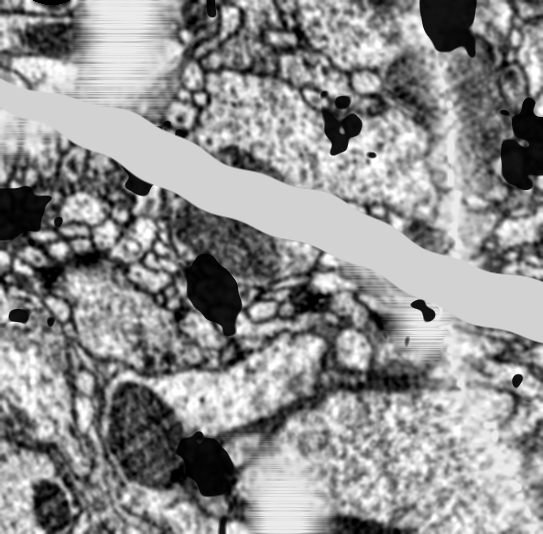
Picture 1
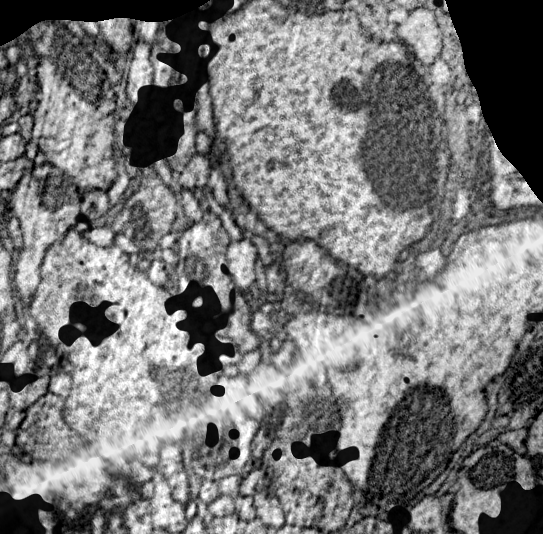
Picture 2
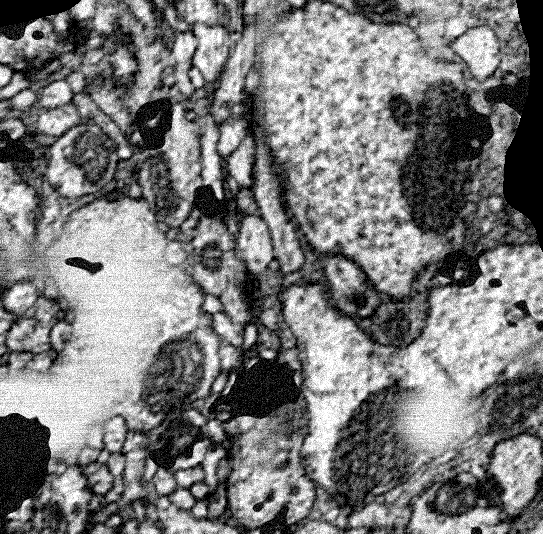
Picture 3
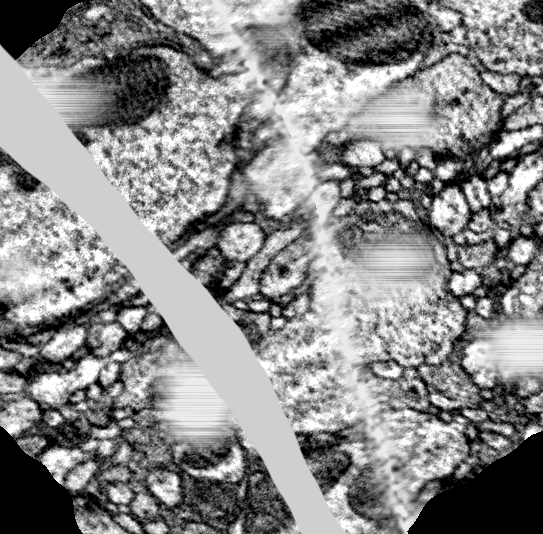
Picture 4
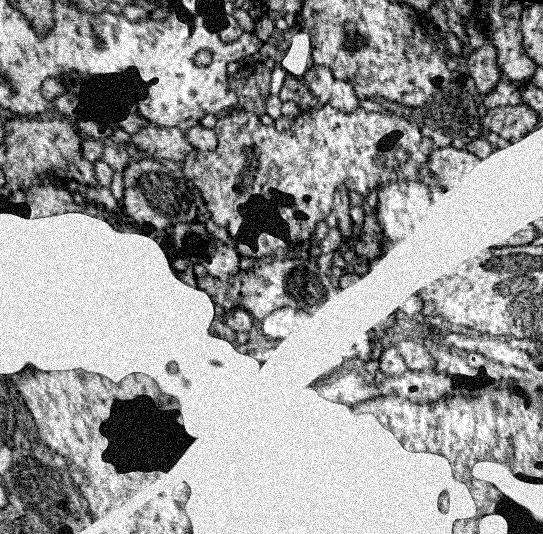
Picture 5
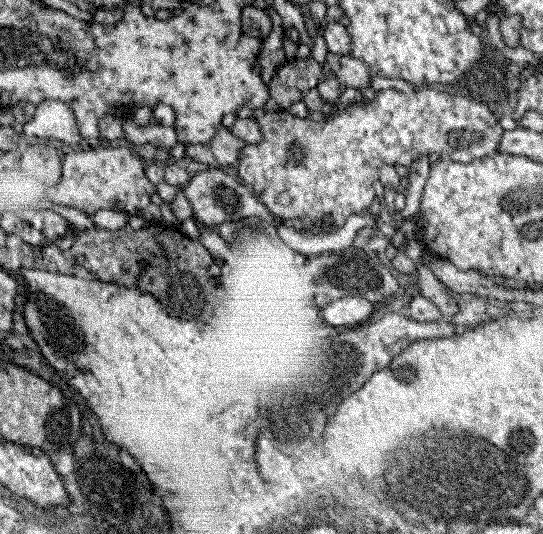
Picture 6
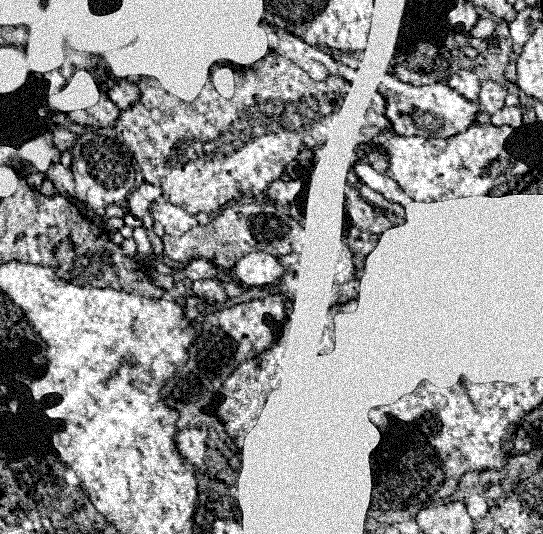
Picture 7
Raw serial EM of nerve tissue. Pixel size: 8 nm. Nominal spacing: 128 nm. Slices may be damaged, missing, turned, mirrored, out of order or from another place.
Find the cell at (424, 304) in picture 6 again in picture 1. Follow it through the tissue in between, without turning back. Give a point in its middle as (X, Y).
(470, 354)

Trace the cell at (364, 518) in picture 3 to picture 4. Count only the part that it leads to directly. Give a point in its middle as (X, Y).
(446, 19)

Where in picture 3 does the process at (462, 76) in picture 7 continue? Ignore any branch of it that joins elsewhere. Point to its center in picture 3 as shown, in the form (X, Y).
(55, 120)

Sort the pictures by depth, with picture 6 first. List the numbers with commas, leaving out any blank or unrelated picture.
6, 5, 7, 2, 3, 4, 1

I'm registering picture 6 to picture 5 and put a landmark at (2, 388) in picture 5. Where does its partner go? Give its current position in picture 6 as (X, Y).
(75, 409)

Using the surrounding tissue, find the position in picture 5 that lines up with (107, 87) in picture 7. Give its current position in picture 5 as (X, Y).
(172, 125)

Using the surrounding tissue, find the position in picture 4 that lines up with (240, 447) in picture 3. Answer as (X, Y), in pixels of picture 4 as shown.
(430, 156)

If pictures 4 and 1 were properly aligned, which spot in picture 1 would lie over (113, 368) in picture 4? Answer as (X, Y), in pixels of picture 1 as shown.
(483, 262)

